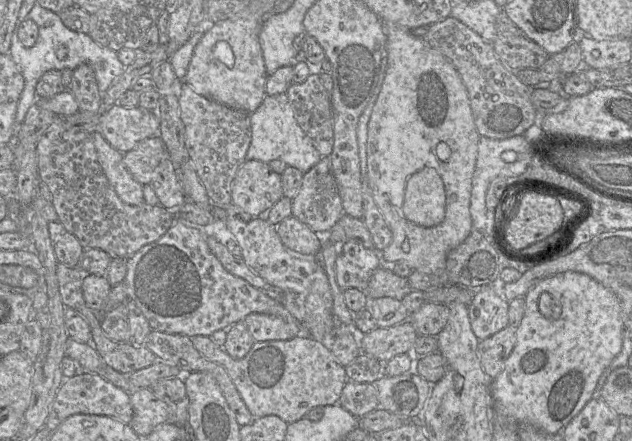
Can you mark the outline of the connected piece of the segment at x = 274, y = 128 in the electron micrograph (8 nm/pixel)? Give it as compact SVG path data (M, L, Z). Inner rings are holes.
M286 93L266 95L257 110L250 114L250 123L251 142L246 153L247 161L259 160L269 163L279 159L288 166L306 173L321 160L322 156L312 144L311 139L297 123Z

